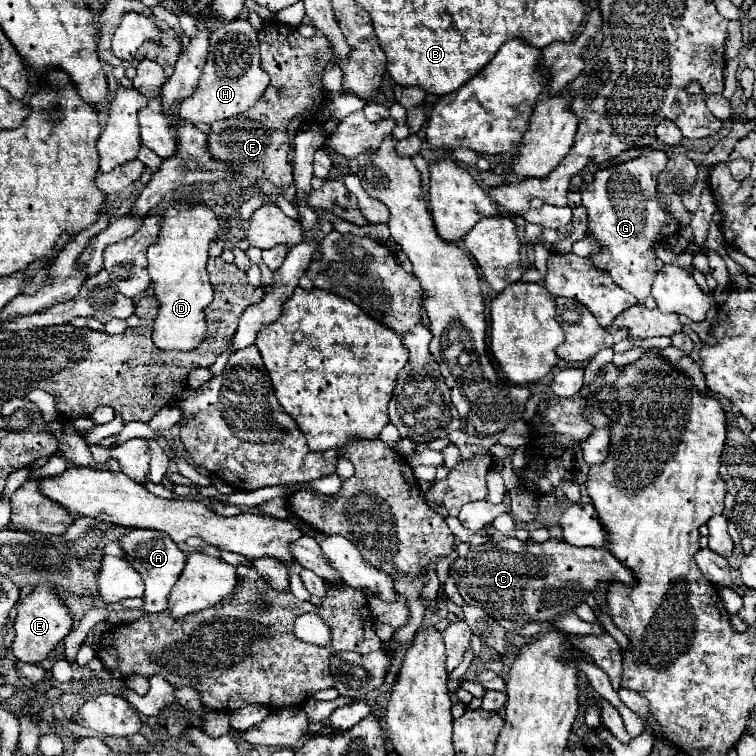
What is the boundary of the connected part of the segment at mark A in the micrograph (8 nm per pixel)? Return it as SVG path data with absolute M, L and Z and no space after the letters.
M127 529L119 545L127 553L127 561L133 561L133 567L139 571L139 575L145 581L145 595L143 595L143 611L157 613L167 609L167 597L177 583L177 577L181 575L181 569L185 567L185 553L173 543L173 539L167 533L153 531L153 529Z

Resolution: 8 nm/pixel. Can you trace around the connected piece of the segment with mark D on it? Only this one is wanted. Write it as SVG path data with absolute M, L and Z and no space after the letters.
M185 199L171 203L165 209L159 239L147 251L149 277L161 303L153 325L153 341L159 349L191 351L205 339L207 327L203 309L213 301L213 287L205 271L209 259L207 251L213 237L219 235L219 229L217 215L203 201Z

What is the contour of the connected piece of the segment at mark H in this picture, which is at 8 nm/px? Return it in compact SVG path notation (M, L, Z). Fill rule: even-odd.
M235 19L233 23L211 31L209 55L205 73L201 75L197 93L189 101L181 103L179 117L191 123L215 123L253 107L269 85L269 75L261 67L257 31L247 19Z

